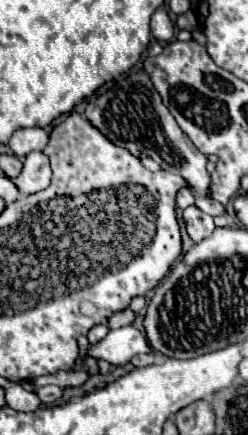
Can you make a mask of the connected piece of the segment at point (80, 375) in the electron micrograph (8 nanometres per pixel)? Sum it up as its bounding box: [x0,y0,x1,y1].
[34,370,90,390]

